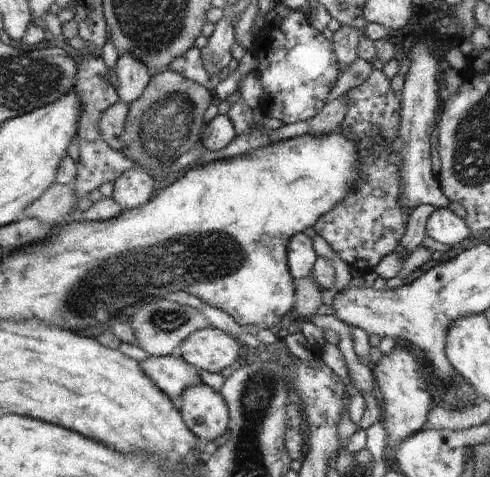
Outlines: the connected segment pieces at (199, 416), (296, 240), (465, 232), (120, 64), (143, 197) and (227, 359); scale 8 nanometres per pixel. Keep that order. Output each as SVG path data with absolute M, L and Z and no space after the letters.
M204 383L191 386L179 399L187 426L202 442L217 440L229 429L229 408L219 392Z
M299 233L291 236L287 243L287 266L292 279L303 279L310 276L310 268L316 255L311 248L311 239Z
M446 208L433 209L424 226L425 236L431 240L453 246L469 237L470 230L465 226L464 219L457 217Z
M135 54L119 56L115 71L118 78L119 98L121 102L129 105L143 96L152 79L147 66L139 58L135 58Z
M131 169L114 183L112 197L123 210L145 206L154 196L155 178L145 170Z
M208 326L192 332L180 346L180 354L194 367L218 373L237 360L239 344L233 340L233 336Z

